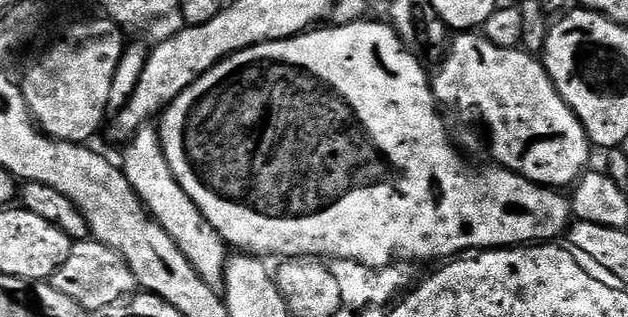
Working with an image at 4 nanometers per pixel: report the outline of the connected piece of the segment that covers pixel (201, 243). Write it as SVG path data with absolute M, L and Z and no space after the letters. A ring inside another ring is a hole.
M153 128L140 130L124 150L125 175L133 191L140 196L145 209L163 228L163 232L167 232L171 240L178 245L179 251L190 261L195 272L203 276L206 284L214 288L220 287L225 277L225 267L231 257L230 247L219 236L219 232L211 228L211 224L203 216L203 212L199 212L191 196L183 192L179 180L175 180L161 147L160 133Z

